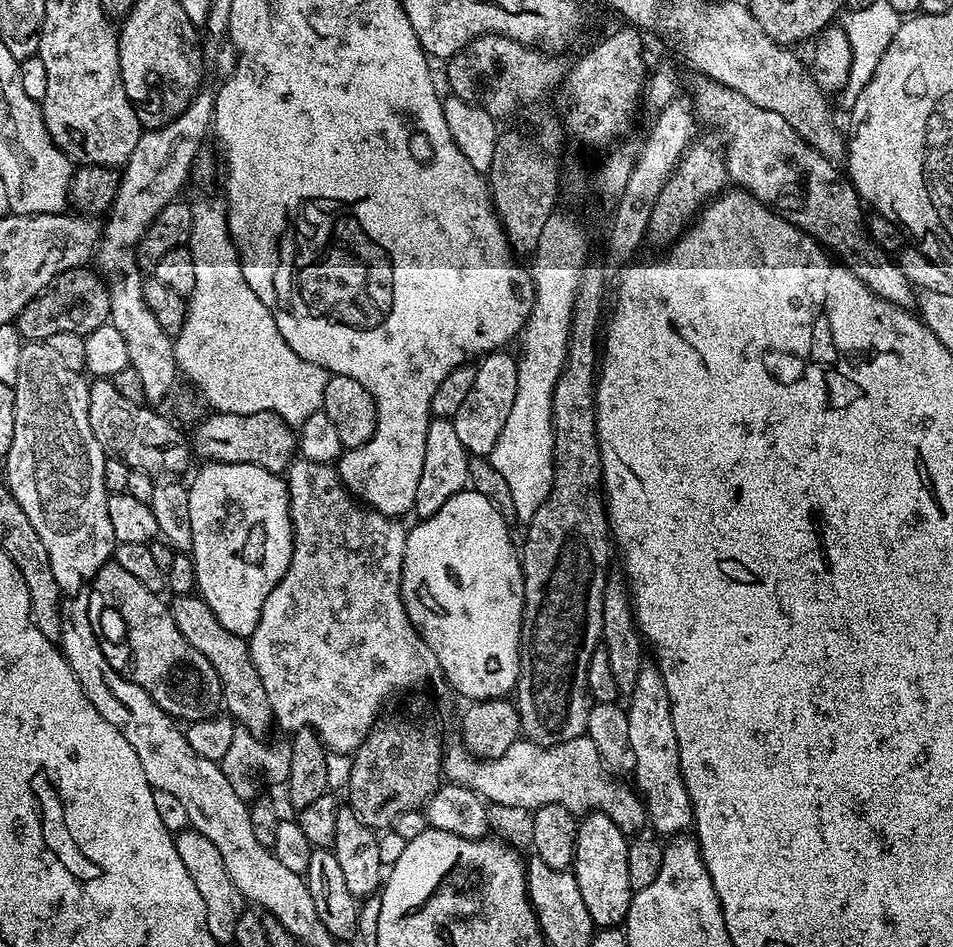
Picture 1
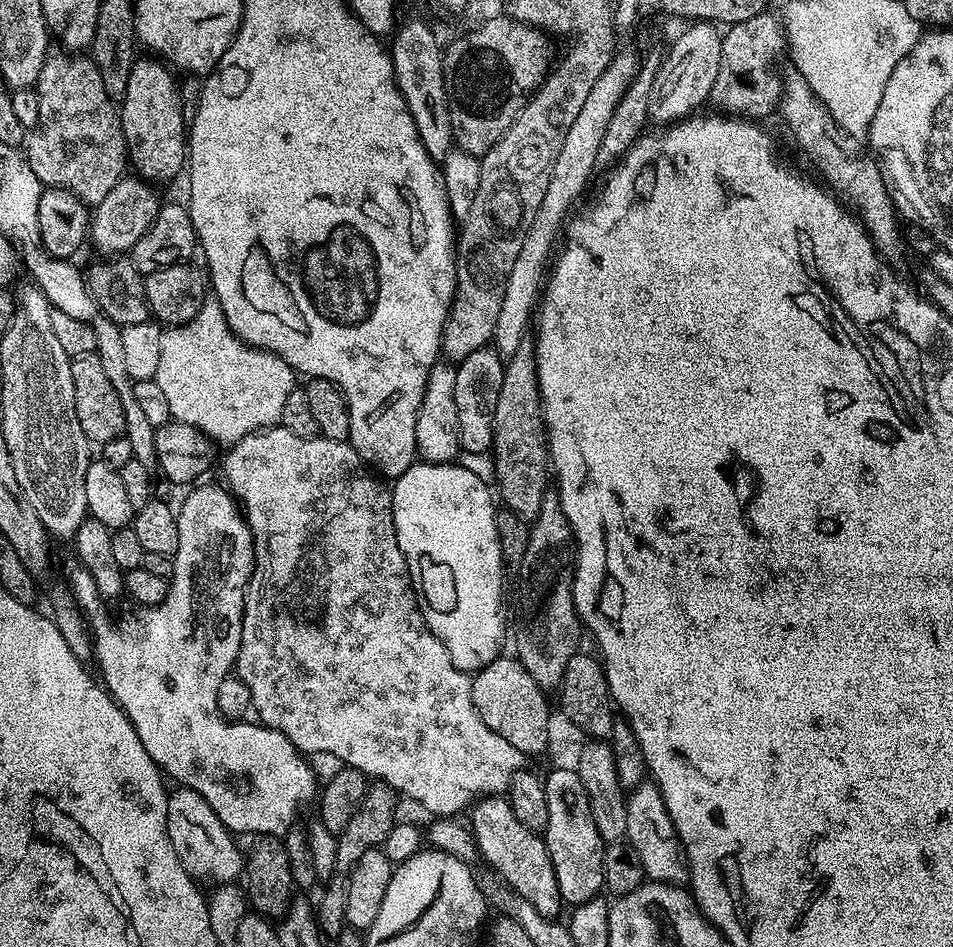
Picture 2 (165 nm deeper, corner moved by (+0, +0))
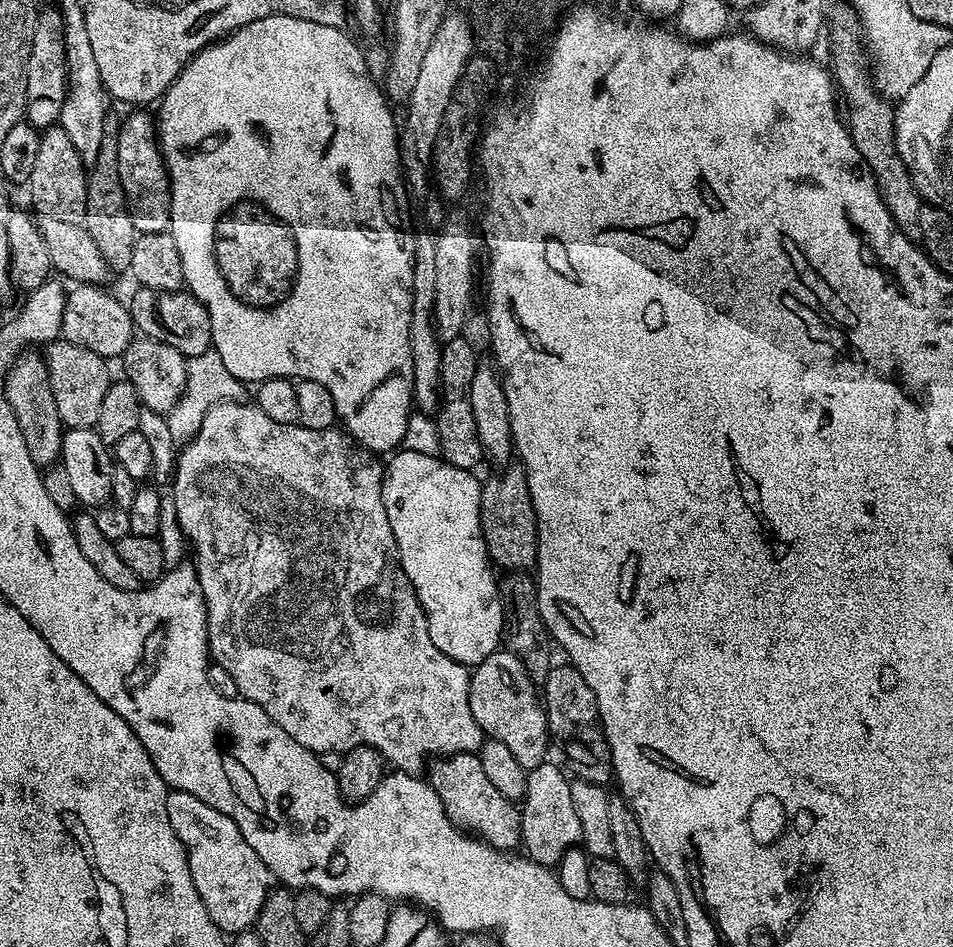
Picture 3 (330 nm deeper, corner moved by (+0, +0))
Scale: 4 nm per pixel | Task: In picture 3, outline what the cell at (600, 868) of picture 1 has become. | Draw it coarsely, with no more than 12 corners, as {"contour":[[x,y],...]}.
{"contour":[[553,762],[528,772],[520,842],[556,866],[581,843],[572,780]]}

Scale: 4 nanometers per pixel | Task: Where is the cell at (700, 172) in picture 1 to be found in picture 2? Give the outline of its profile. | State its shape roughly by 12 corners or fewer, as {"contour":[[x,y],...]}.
{"contour":[[777,17],[746,18],[723,33],[710,97],[753,122],[784,95],[786,52]]}

